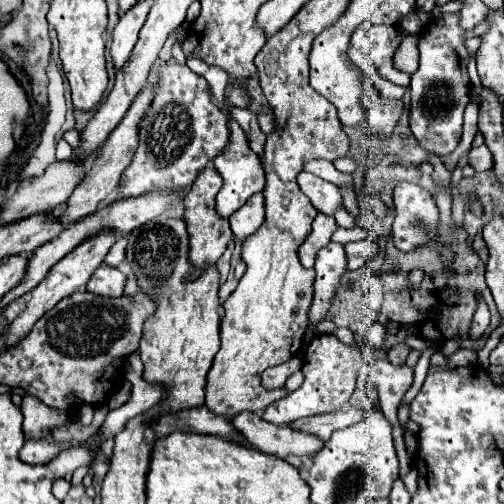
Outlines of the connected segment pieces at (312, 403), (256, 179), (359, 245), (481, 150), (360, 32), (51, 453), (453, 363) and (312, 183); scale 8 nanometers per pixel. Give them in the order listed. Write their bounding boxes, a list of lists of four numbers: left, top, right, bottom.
[[262,334,360,424],[214,118,266,220],[345,240,379,270],[468,146,492,172],[352,24,410,86],[20,440,60,464],[444,350,476,368],[298,172,342,214]]

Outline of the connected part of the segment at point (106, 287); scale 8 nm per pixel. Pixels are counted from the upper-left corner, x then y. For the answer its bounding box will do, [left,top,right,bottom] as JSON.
[86,264,126,296]

